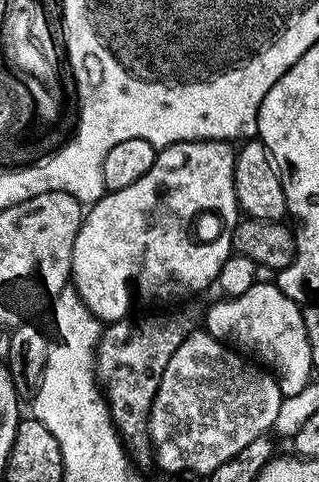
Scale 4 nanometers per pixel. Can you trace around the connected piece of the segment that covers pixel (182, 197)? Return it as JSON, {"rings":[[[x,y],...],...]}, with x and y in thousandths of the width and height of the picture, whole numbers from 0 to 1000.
{"rings":[[[589,290],[536,299],[495,313],[486,336],[436,378],[411,378],[411,386],[386,386],[386,394],[329,398],[301,423],[263,442],[254,475],[235,494],[229,521],[229,562],[223,566],[226,595],[238,598],[248,618],[292,645],[292,654],[320,668],[389,664],[408,654],[414,639],[439,631],[467,631],[476,622],[567,622],[577,614],[605,614],[643,595],[665,591],[680,579],[690,556],[730,523],[730,475],[743,471],[749,434],[737,411],[730,384],[730,328],[737,307],[715,290]]]}

